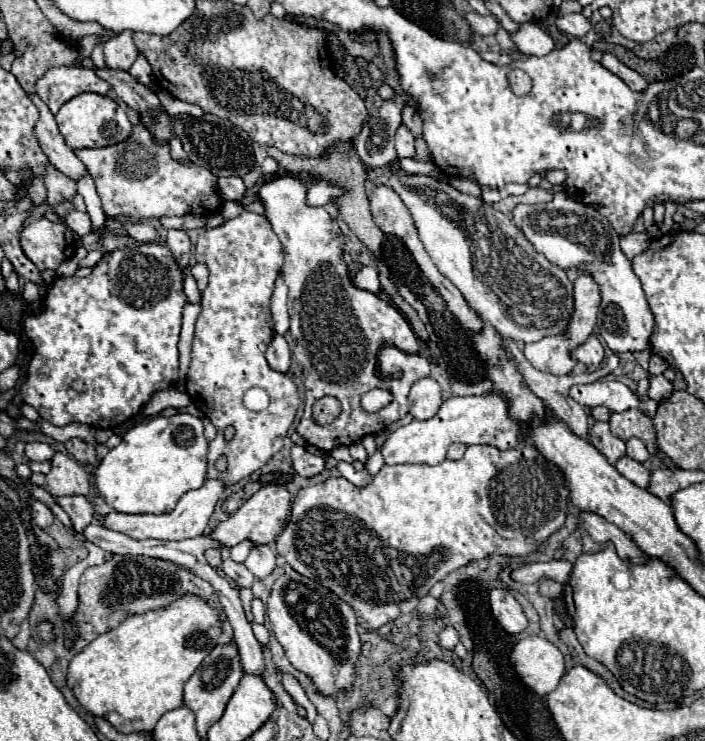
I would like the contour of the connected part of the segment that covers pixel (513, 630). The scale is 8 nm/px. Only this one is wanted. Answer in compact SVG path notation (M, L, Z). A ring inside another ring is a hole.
M502 588L490 590L490 608L492 608L492 614L498 620L498 624L510 634L518 634L528 626L526 616L524 616L520 604L516 602L516 598Z

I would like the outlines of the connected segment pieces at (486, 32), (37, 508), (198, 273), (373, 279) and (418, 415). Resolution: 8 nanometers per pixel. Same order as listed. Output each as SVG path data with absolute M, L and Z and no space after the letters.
M470 12L470 14L466 16L466 20L468 20L470 28L472 28L476 34L480 34L480 36L494 36L494 34L498 32L498 28L500 28L496 16L492 16L492 14L490 14L490 16L480 16L478 12Z
M38 500L32 502L32 522L40 528L48 528L54 520L54 514L50 512L50 508Z
M196 262L196 264L190 268L190 274L192 274L194 280L198 282L198 290L202 292L202 290L206 288L206 284L208 284L208 268L206 268L206 264Z
M364 266L364 268L362 268L358 274L356 274L354 284L356 284L358 288L368 290L368 292L374 292L374 294L378 294L378 292L380 292L380 280L378 280L378 272L376 272L374 268L368 268L368 266Z
M434 378L416 380L412 384L412 388L410 388L408 404L410 404L410 414L416 420L428 420L428 418L432 418L438 412L440 404L442 404L440 384Z

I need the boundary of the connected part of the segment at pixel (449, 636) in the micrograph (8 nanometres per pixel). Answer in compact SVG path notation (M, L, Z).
M444 626L444 628L438 632L438 644L440 644L440 648L454 650L454 646L458 644L458 632L456 632L452 626Z

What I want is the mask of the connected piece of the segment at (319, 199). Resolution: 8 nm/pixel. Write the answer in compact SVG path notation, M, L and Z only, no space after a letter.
M318 180L308 188L308 204L310 206L322 206L328 202L338 200L338 196L346 194L346 188L338 184L330 184L328 180Z

